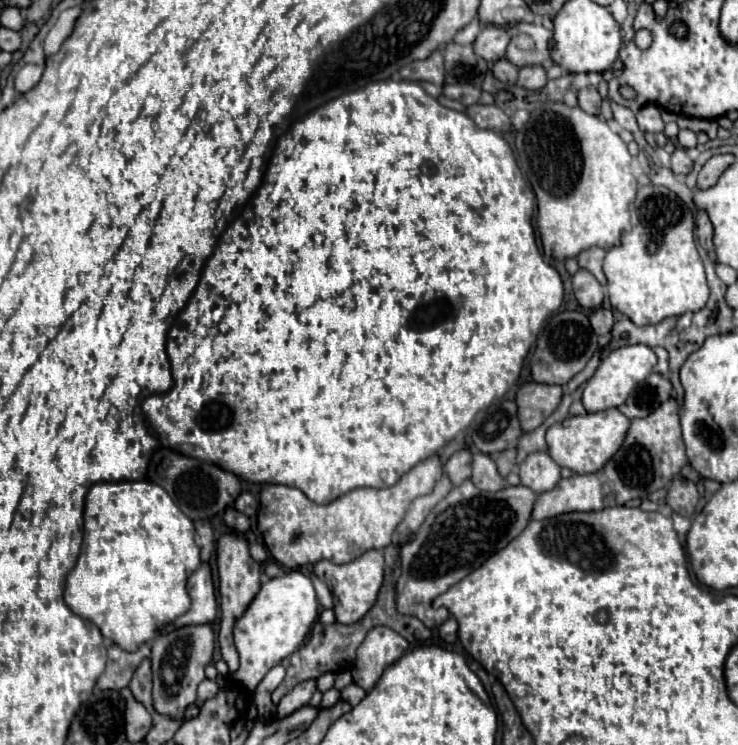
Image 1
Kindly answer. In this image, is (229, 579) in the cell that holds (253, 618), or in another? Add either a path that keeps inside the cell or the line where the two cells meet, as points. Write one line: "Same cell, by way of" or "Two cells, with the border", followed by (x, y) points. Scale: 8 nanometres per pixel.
Two cells, with the border (237, 652), (234, 645), (235, 624), (247, 611), (249, 604), (259, 593), (263, 580)

